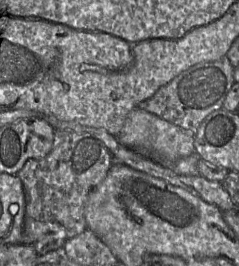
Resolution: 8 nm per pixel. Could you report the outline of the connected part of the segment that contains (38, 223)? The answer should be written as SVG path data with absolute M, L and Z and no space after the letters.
M55 130L51 152L41 160L29 159L18 172L25 193L21 245L34 245L46 234L70 239L86 228L85 205L89 193L106 177L114 157L105 144L88 133Z

